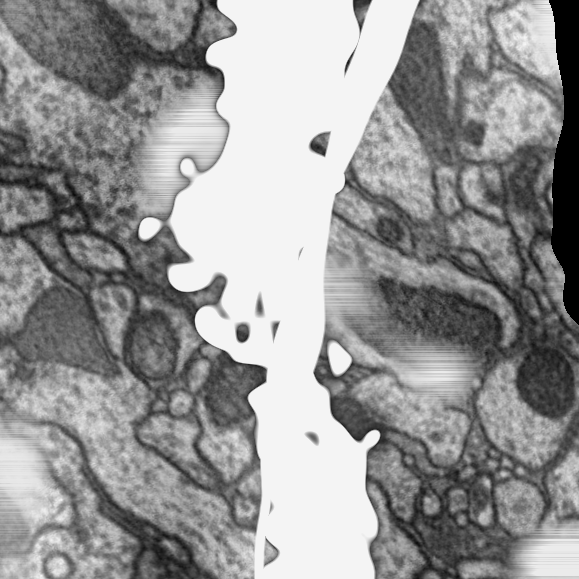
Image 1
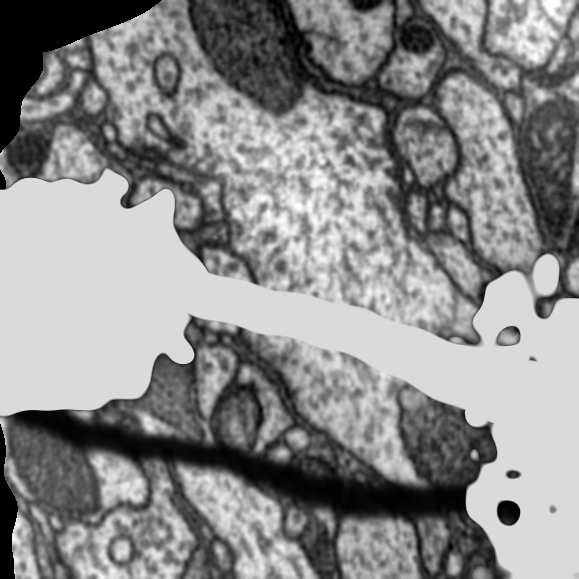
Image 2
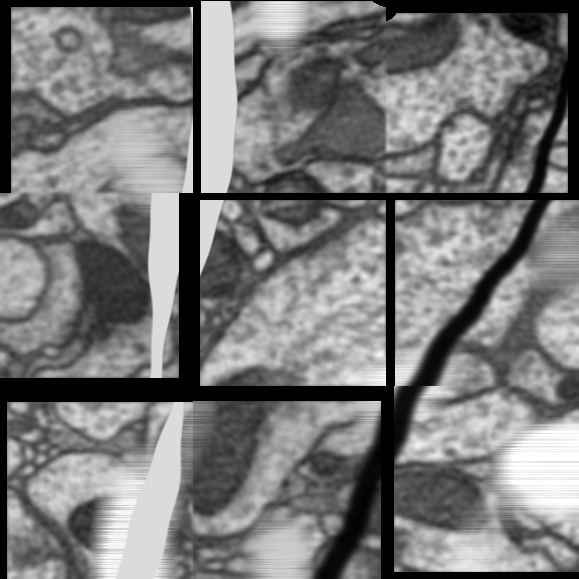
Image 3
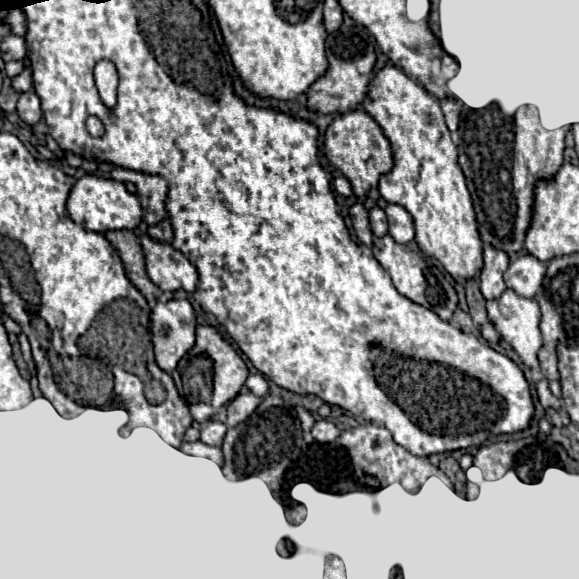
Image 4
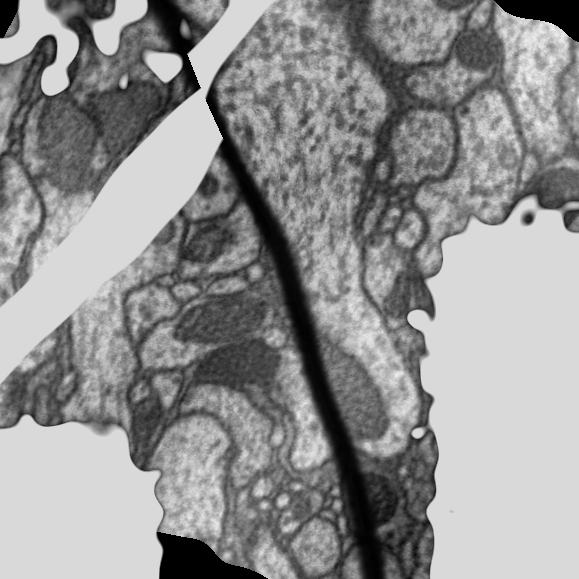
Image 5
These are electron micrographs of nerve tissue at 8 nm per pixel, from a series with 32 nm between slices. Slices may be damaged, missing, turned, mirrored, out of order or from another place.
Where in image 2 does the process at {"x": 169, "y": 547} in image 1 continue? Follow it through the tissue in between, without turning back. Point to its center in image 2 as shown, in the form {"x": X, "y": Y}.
{"x": 223, "y": 557}

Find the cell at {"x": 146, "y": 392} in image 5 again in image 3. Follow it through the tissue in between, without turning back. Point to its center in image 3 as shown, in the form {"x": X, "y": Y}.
{"x": 39, "y": 198}

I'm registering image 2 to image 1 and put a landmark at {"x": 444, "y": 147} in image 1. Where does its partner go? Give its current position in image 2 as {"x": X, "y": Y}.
{"x": 559, "y": 233}

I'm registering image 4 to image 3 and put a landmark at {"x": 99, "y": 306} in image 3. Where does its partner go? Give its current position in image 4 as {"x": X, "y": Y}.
{"x": 343, "y": 481}

